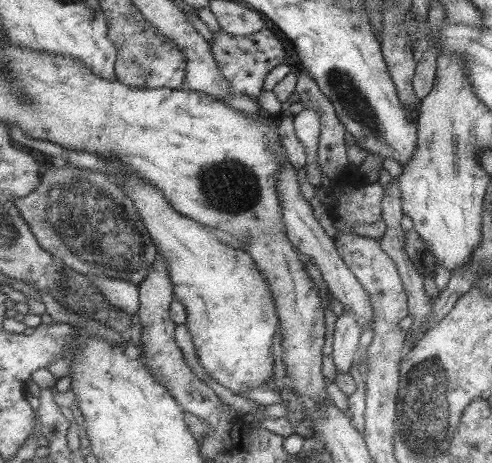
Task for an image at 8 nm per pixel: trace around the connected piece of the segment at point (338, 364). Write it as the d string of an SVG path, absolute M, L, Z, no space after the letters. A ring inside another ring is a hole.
M343 309L341 316L336 317L331 335L331 359L338 373L346 373L353 361L356 361L355 352L358 350L357 341L360 329L355 321L355 314Z

